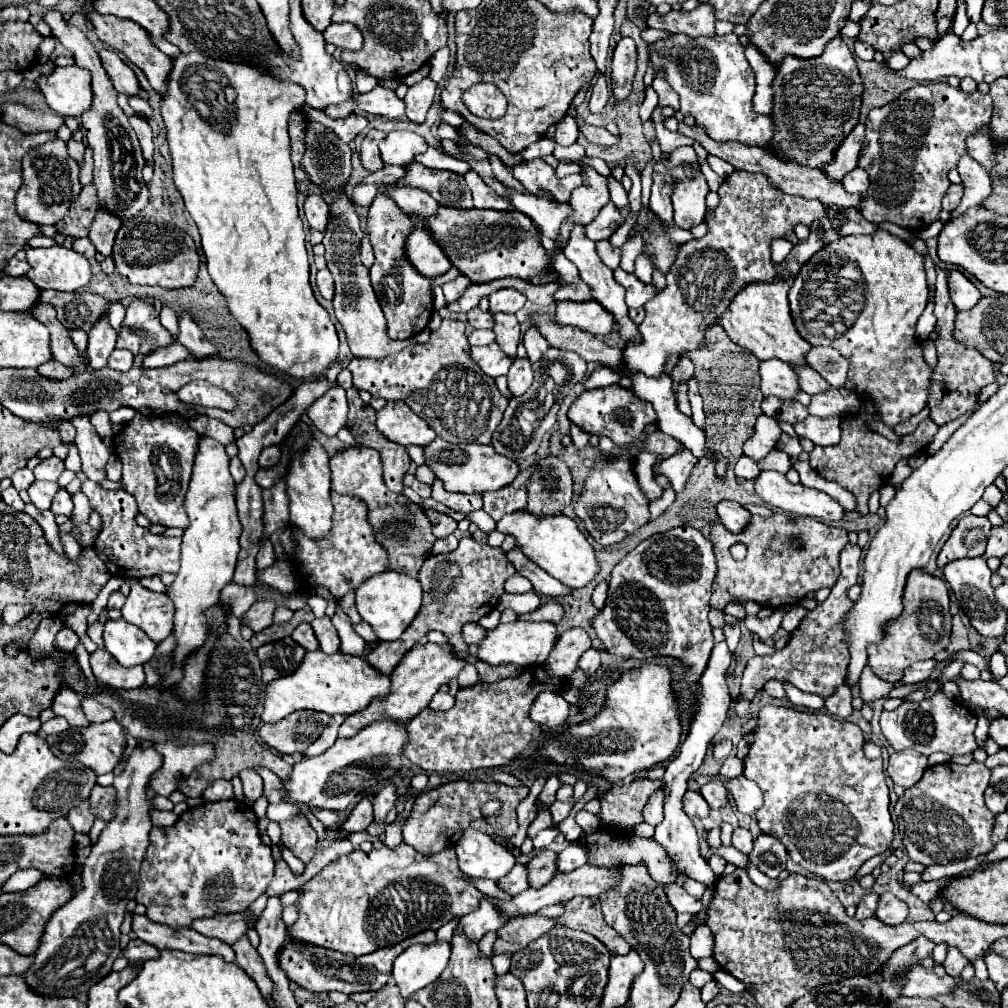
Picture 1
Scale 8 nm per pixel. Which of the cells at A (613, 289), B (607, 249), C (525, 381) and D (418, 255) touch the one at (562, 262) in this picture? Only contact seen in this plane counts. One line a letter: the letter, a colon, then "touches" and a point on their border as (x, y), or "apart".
A: touches (571, 262)
B: apart
C: apart
D: apart

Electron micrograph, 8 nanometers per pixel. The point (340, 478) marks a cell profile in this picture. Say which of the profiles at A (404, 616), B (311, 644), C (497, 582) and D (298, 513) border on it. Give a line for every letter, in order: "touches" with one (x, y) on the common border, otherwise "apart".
A: touches (401, 572)
B: apart
C: touches (422, 565)
D: touches (330, 474)

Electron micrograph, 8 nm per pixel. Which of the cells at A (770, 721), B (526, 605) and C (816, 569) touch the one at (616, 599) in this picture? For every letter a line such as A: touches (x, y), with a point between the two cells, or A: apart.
A: apart
B: apart
C: touches (716, 571)

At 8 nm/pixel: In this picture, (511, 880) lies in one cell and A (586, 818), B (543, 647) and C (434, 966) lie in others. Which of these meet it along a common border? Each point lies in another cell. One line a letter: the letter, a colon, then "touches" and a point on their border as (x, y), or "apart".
A: apart
B: apart
C: apart

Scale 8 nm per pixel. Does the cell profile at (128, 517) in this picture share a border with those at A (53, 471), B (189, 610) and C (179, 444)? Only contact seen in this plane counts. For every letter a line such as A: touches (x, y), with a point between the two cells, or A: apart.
A: apart
B: touches (180, 555)
C: touches (134, 498)

